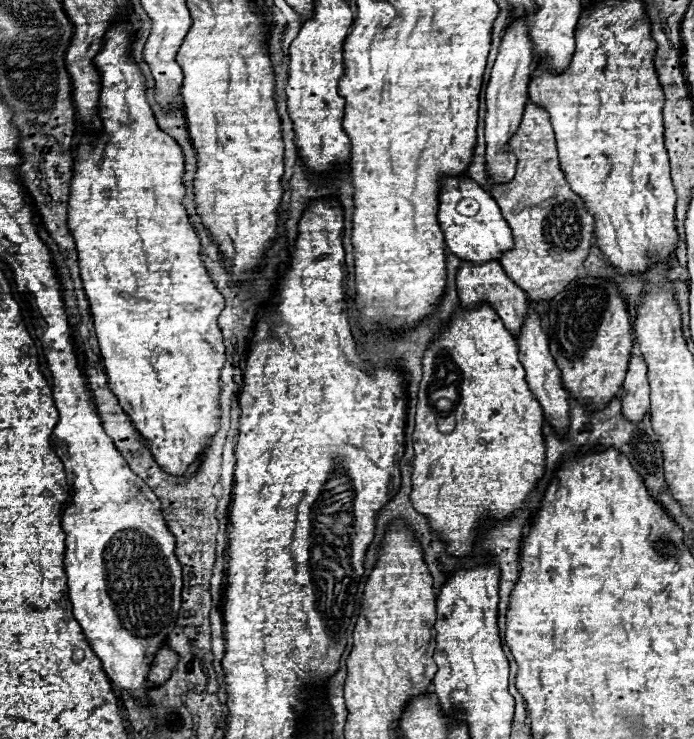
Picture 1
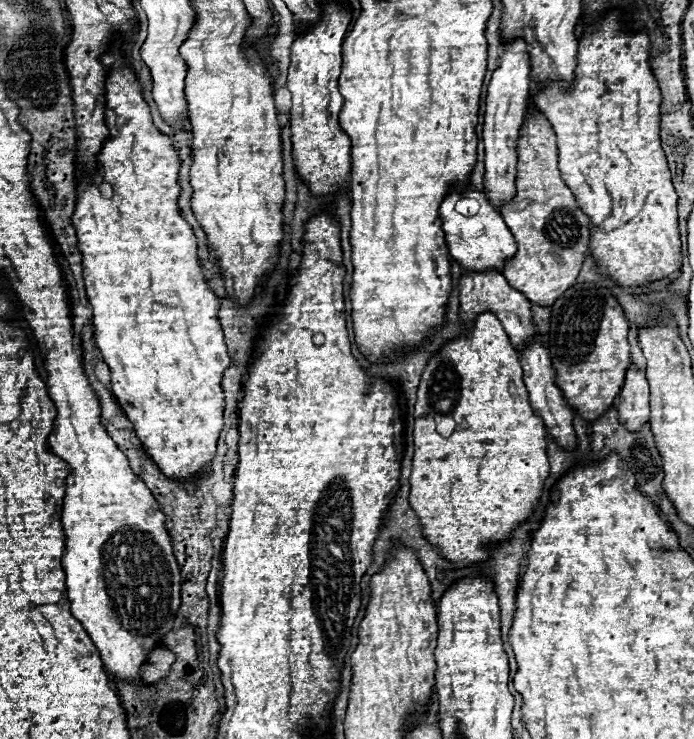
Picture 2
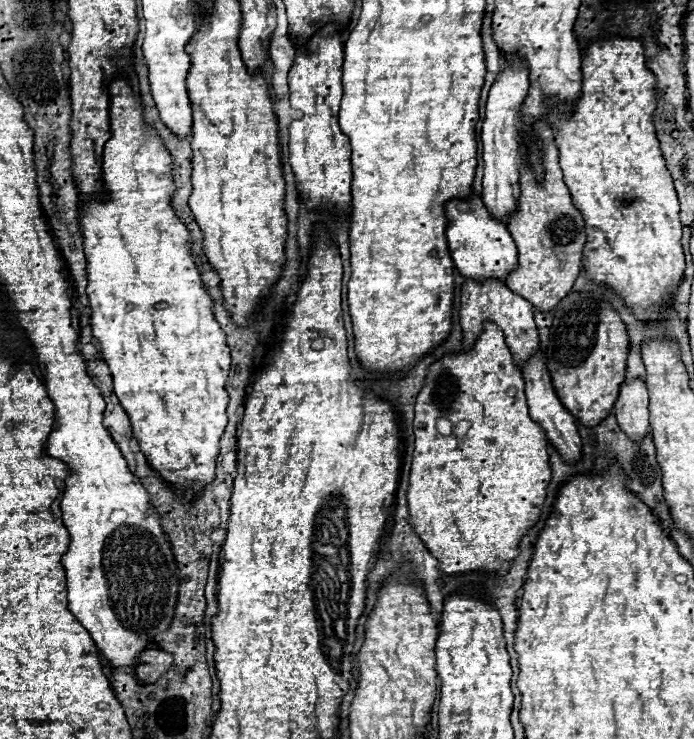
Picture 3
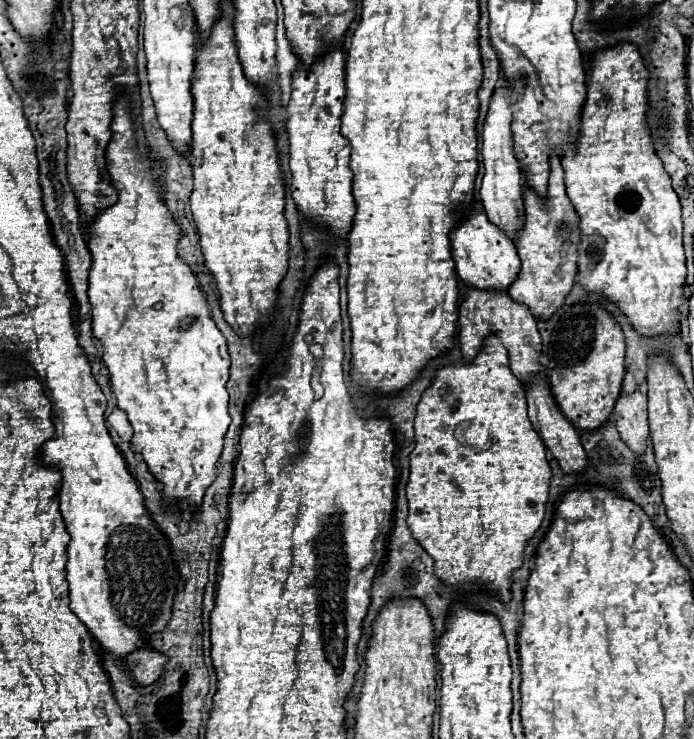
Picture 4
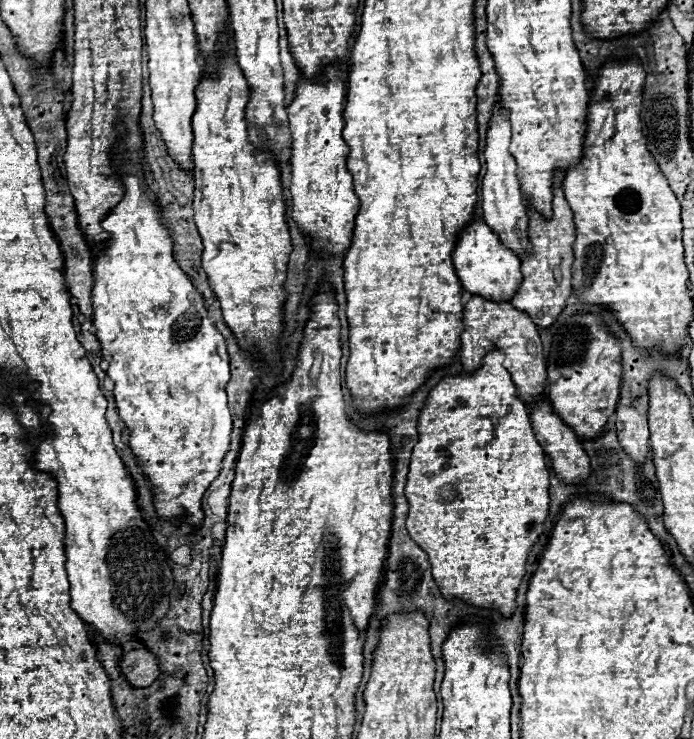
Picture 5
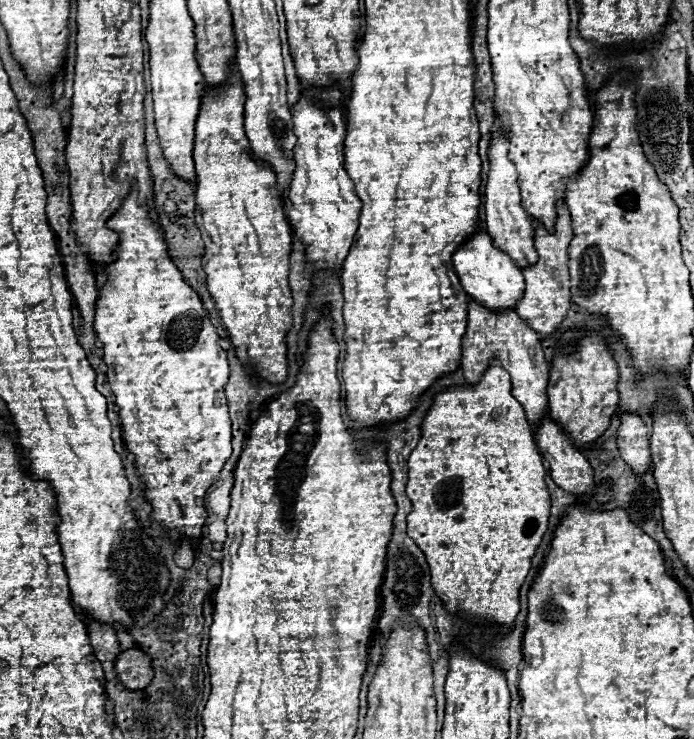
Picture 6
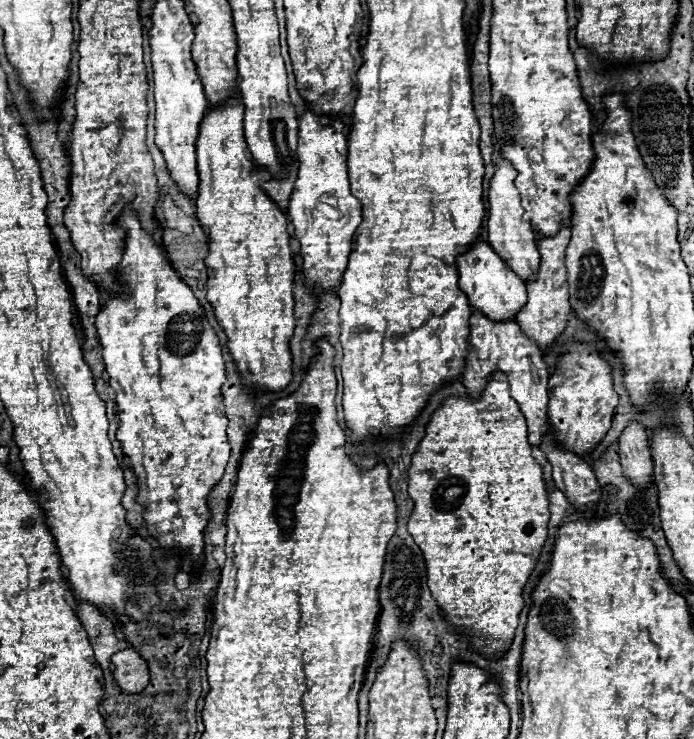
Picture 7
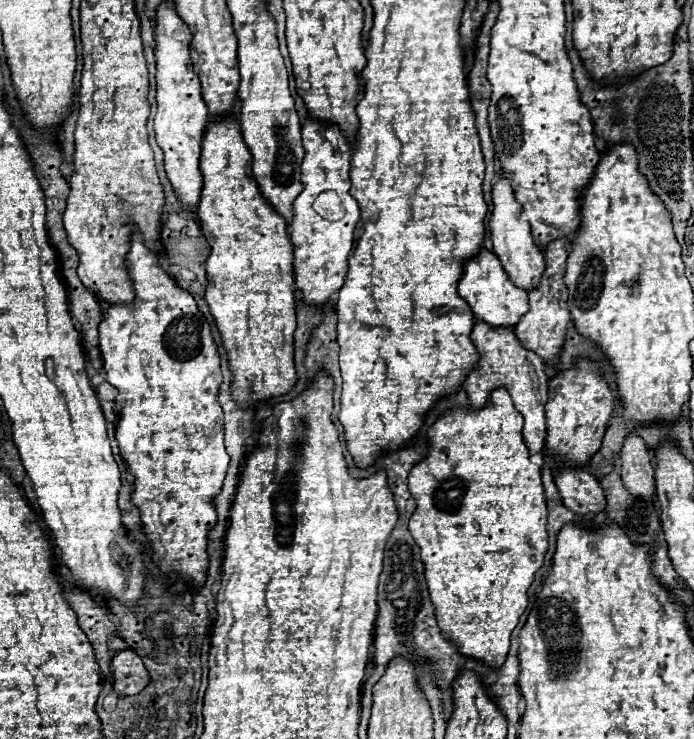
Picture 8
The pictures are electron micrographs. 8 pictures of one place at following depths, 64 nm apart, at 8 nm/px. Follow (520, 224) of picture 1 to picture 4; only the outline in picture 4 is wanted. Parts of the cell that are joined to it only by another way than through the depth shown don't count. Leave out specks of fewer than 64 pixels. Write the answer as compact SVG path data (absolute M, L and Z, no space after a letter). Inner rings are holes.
M550 158L550 182L548 196L538 198L532 190L524 188L524 208L526 222L518 232L518 256L522 260L522 270L518 280L508 288L508 294L530 308L536 320L550 320L552 314L564 304L564 298L570 294L576 276L576 258L580 228L578 216L572 208L566 190L564 190L564 170L558 162L560 158Z

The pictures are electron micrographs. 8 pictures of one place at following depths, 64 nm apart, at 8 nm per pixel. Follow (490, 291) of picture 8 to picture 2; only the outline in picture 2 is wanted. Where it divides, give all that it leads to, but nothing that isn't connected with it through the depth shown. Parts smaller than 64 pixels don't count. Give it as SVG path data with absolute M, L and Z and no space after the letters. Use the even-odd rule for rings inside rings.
M470 186L464 192L450 192L450 196L444 198L440 206L442 216L442 228L446 232L446 242L450 256L460 264L460 268L466 270L504 270L506 260L510 260L516 254L516 240L512 238L508 226L504 224L502 216L494 210L494 206L486 200L486 196L478 190L472 190ZM460 198L474 198L480 202L480 210L474 216L462 216L454 210L454 204Z

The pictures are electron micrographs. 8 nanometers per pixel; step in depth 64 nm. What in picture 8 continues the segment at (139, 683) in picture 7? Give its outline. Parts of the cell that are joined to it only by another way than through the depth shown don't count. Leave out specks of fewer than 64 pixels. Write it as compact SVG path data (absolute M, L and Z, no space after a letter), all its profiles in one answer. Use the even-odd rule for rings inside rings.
M122 650L112 658L112 676L114 692L120 696L134 696L150 682L140 656L132 650Z

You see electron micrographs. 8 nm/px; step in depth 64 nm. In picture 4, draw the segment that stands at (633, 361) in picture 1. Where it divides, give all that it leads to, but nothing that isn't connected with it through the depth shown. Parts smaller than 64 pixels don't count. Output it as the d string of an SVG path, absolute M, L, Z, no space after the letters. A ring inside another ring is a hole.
M636 390L630 396L618 398L614 416L616 416L616 428L626 446L630 446L630 450L634 450L636 454L644 454L648 448L648 434L650 434L646 396L640 390Z

